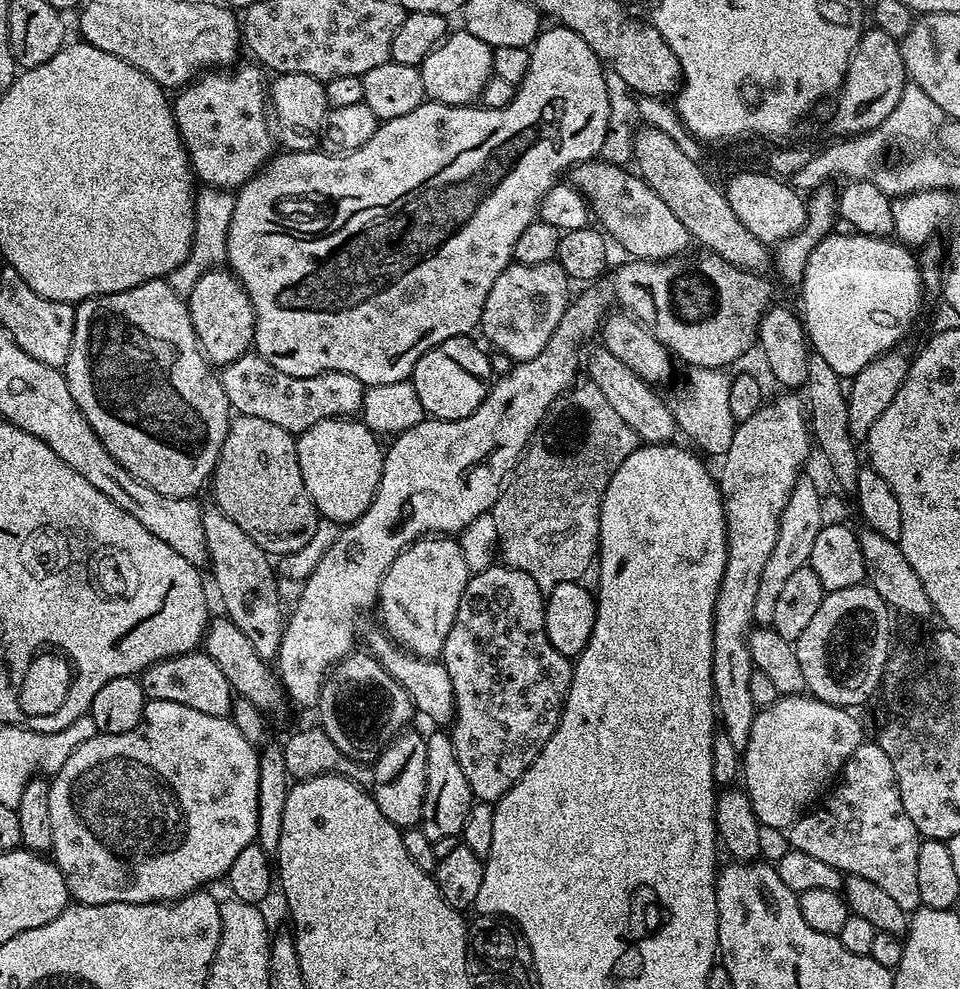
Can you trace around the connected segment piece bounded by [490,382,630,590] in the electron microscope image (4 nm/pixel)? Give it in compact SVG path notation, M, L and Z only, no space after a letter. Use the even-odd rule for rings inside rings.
M577 383L571 396L576 428L567 432L551 422L539 424L490 513L498 529L498 552L503 563L530 574L542 590L562 582L583 581L588 567L593 567L598 556L604 491L629 447L626 422L620 420L598 386Z

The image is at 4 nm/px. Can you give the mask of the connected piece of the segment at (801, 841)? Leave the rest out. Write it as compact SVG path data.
M862 742L858 750L850 754L838 783L827 793L823 803L805 812L787 829L788 843L802 850L802 854L810 854L826 862L826 866L834 866L842 874L875 882L879 888L886 890L886 894L890 894L890 898L894 898L894 902L898 902L898 906L902 906L902 910L911 914L921 907L918 898L918 846L922 837L914 822L910 822L906 806L902 806L894 765L890 763L890 758L886 758L886 750L882 750L879 742L868 743Z

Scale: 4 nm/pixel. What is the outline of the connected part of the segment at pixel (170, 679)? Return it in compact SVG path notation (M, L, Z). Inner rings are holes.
M203 650L154 662L140 673L138 679L148 700L178 702L182 706L190 706L190 710L202 710L202 714L211 716L227 717L232 711L234 693L230 682L226 682L226 674L214 666L208 653Z

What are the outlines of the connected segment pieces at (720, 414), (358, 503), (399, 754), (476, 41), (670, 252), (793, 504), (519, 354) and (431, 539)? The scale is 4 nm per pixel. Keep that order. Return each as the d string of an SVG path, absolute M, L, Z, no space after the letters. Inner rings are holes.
M689 367L687 371L688 389L670 404L677 429L681 433L685 432L697 444L695 447L705 457L722 458L726 454L726 450L730 450L730 438L734 438L734 430L738 423L734 414L730 414L732 382L729 373L719 368Z
M360 418L323 420L296 436L302 482L306 482L306 490L321 517L347 526L370 510L384 469L385 449L378 441L377 434Z
M404 730L385 744L374 761L376 777L370 789L378 810L390 818L395 828L407 830L421 823L426 798L426 750L427 739L423 735Z
M463 30L449 31L444 41L418 65L425 97L437 104L468 106L479 101L486 82L492 77L492 49L482 38Z
M593 158L571 169L570 183L588 201L591 215L600 219L599 227L613 241L616 239L629 252L629 257L662 260L683 253L687 249L684 247L690 244L685 226L641 175L628 170L619 164Z
M807 478L797 480L796 485L792 488L792 493L788 495L788 501L782 510L782 518L778 526L778 538L774 542L774 550L770 558L766 561L766 567L762 570L762 582L754 601L752 618L757 625L771 625L774 618L774 606L778 606L778 594L782 586L786 586L794 570L805 567L809 563L814 538L818 537L820 528L824 527L820 509L821 499L822 492L816 489L814 481L807 480Z
M513 262L506 270L502 270L502 274L498 274L494 286L490 286L490 294L486 294L486 306L482 310L479 331L481 333L484 331L485 338L502 355L509 356L509 361L519 362L534 358L534 354L542 354L546 342L550 342L550 334L554 334L562 314L568 308L570 303L568 287L570 287L568 275L559 263L518 264Z
M433 534L416 540L394 558L380 583L378 613L384 619L383 631L404 652L423 660L437 659L446 646L450 626L454 626L469 575L459 539Z

